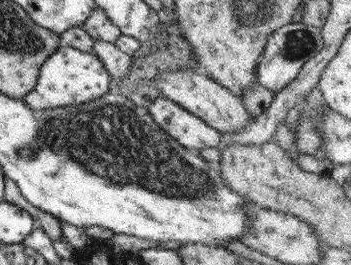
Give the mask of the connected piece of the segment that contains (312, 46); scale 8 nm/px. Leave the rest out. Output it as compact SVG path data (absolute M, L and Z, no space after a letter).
M301 22L288 23L269 33L256 66L256 83L278 92L299 74L302 64L321 51L323 38L321 30Z

